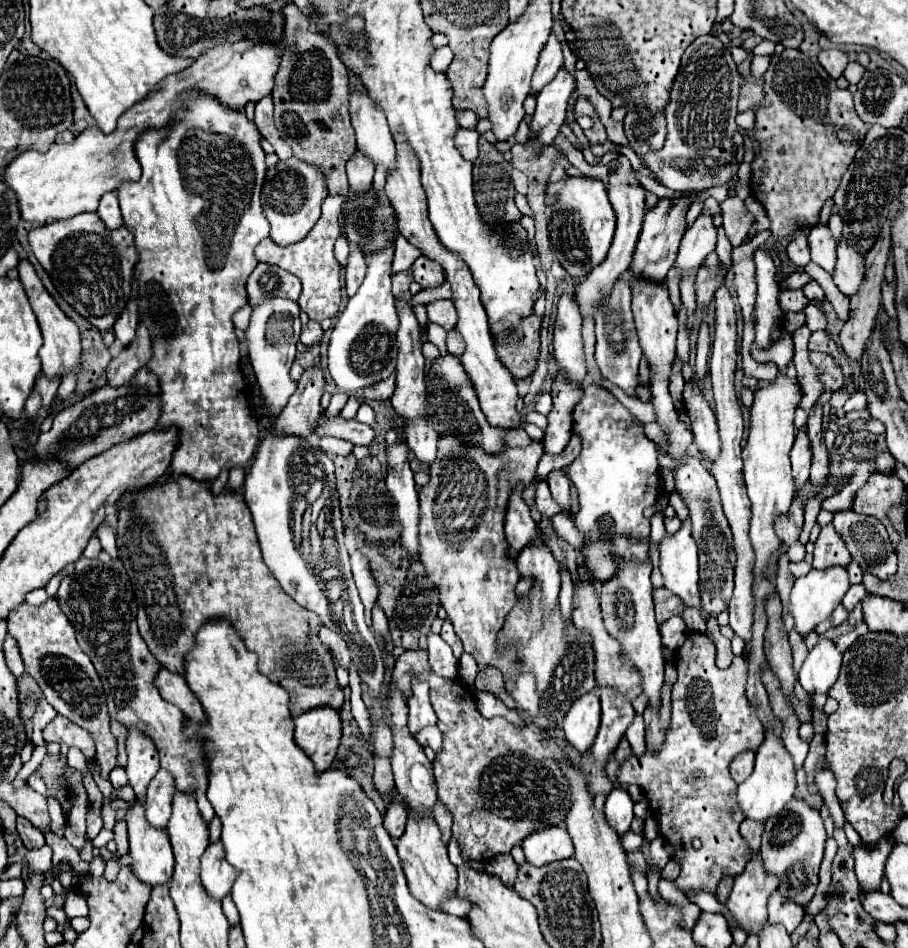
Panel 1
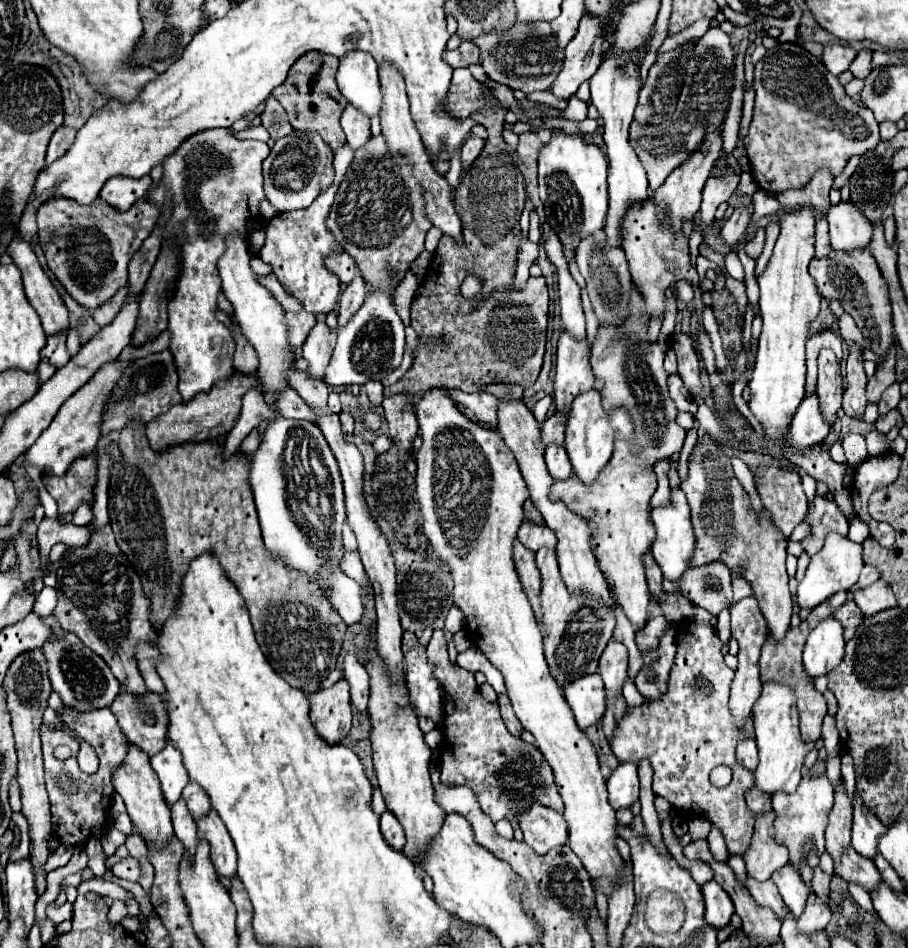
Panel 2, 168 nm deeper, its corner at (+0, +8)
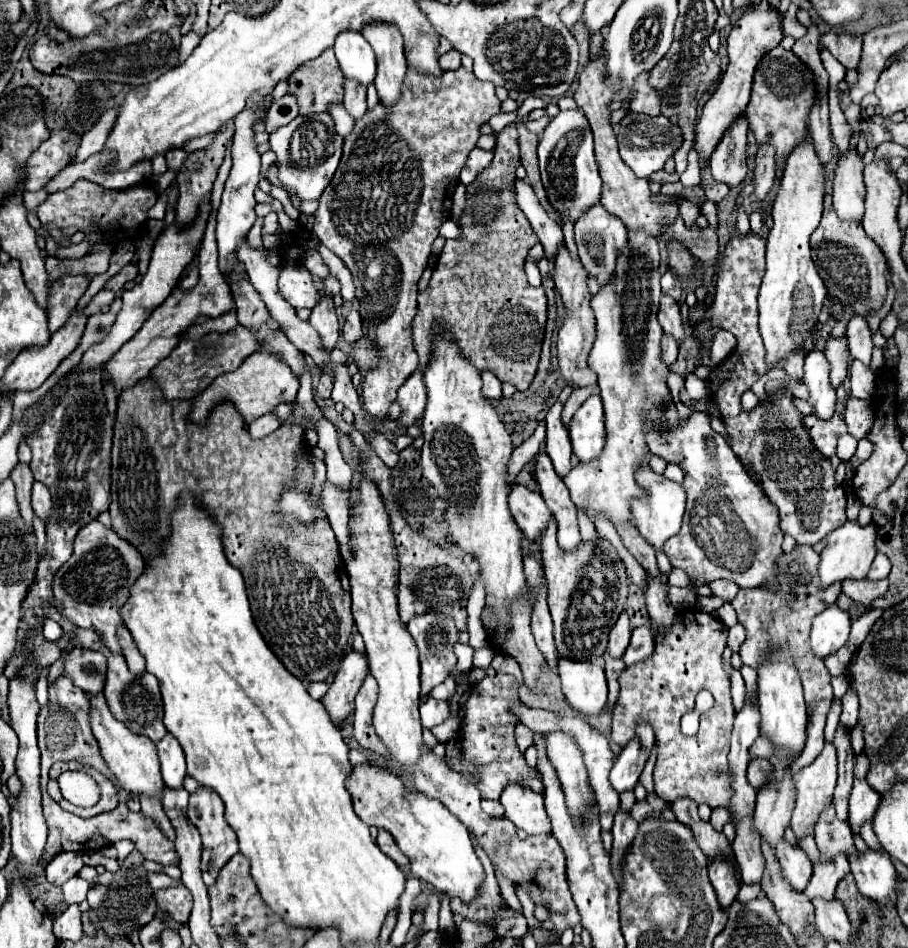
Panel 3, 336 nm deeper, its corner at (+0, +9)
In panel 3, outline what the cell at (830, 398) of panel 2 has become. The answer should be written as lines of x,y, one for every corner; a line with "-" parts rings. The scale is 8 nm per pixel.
846,335
842,337
830,337
824,349
826,359
832,365
832,373
830,373
830,381
834,387
838,387
848,373
848,363
850,363
850,355
848,355
848,339

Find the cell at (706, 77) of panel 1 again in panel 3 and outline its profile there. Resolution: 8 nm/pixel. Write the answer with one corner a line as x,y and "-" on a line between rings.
628,113
616,127
616,137
620,145
620,157
622,161
642,179
648,179
654,171
662,169
666,159
674,155
674,151
680,147
680,129
672,125
666,117
650,117
650,115
638,115

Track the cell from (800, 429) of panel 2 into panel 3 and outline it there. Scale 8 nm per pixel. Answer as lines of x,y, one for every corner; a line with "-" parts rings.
814,349
806,357
804,385
808,385
810,389
808,403
816,409
816,417
830,419
834,415
836,391
830,385
830,363
820,349

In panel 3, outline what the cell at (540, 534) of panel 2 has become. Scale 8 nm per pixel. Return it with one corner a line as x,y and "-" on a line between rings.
514,485
508,495
508,505
514,521
526,535
526,539
538,539
550,521
550,511
538,491
530,491
524,485

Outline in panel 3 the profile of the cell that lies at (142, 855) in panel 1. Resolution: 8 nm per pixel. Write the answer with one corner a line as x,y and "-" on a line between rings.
88,693
88,699
90,699
90,727
92,727
92,733
100,745
100,753
106,761
106,765
110,767
110,771
118,777
120,785
130,791
130,793
136,793
136,795
154,795
158,799
162,799
162,775
160,775
160,759
158,759
158,753
156,753
156,747
150,739
142,737
142,735
136,735
132,733
122,721
114,719
110,709
108,709
108,703
106,703
106,697
104,693
96,693
96,695
90,695

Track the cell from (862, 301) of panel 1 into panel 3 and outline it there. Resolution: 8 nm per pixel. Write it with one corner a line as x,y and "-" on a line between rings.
848,397
844,419
848,425
848,433
854,439
862,439
870,431
870,425
874,423
874,413
870,407
870,401

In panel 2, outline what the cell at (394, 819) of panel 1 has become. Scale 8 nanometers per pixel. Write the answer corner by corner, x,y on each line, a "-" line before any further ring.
386,810
386,812
380,816
380,830
382,830
382,836
386,838
386,842
388,842
394,850
402,850
402,848
404,848
404,842
406,842
404,830
402,830
398,818
396,818
392,812

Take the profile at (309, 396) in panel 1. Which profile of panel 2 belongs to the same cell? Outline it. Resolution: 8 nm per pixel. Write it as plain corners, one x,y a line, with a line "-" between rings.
316,324
302,346
302,356
308,362
308,376
314,380
324,380
324,372
332,358
336,332
328,330
326,324

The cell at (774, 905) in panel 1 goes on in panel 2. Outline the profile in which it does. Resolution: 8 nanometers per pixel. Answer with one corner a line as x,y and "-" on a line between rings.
786,864
778,872
774,872
772,882
778,886
780,896
784,898
784,902
786,902
788,910
794,914
794,918
800,918
800,914
804,912
804,906
806,906
806,898
808,898
808,886
802,882
800,874

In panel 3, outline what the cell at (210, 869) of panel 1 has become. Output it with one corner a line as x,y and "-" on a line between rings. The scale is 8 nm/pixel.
198,787
190,793
188,819
200,831
204,849
210,851
210,875
217,878
226,861
238,853
238,839
224,819
224,803
212,789

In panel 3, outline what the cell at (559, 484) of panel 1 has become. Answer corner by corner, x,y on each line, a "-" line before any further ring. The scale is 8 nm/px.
556,401
548,415
546,415
546,453
554,463
554,469
560,477
564,477
570,471
570,457
572,457
572,445
568,429
560,421
562,415
562,403

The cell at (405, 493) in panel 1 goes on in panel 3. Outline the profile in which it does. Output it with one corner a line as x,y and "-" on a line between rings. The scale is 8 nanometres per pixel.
414,371
406,383
398,389
398,403
402,405
402,417
398,419
402,425
412,425
424,415
428,395
422,373

